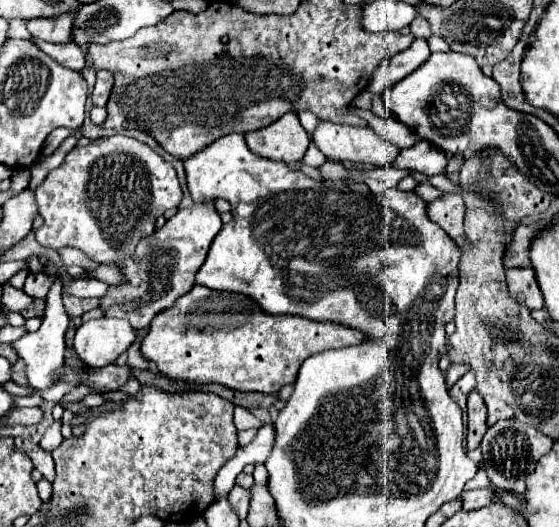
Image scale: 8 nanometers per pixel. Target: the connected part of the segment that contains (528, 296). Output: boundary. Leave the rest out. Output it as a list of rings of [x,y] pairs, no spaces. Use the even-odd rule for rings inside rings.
[[[515,268],[507,270],[509,292],[517,302],[523,302],[529,310],[543,308],[543,294],[539,290],[535,272],[531,268]]]

